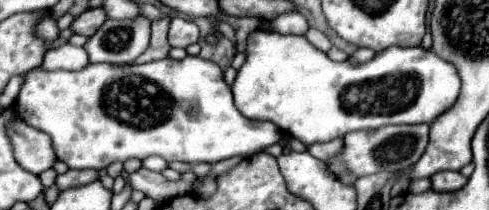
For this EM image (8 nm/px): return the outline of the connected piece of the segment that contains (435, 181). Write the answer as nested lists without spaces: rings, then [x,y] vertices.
[[[435,172],[435,176],[429,178],[431,180],[431,188],[435,192],[453,192],[463,188],[463,184],[467,184],[467,178],[461,176],[459,172]]]

